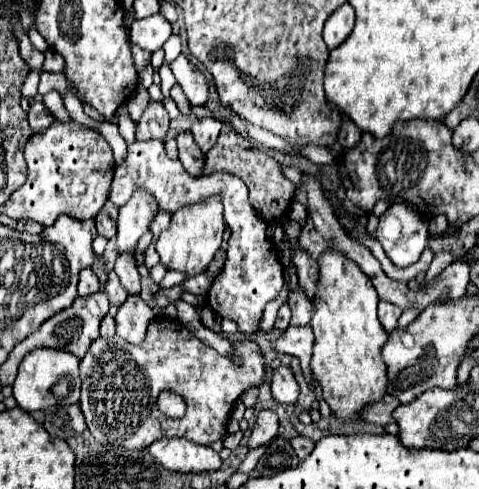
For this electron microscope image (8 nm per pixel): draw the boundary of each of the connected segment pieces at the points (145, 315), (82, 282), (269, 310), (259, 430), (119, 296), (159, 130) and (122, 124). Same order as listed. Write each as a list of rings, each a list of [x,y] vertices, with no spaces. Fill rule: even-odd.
[[[129,296],[129,300],[119,308],[115,316],[117,334],[131,344],[141,344],[145,340],[147,326],[153,318],[153,308],[147,306],[141,296]]]
[[[85,268],[79,274],[79,296],[91,296],[99,292],[99,280],[91,268]]]
[[[285,284],[283,292],[279,292],[279,296],[271,304],[267,304],[263,320],[261,320],[261,330],[273,330],[273,324],[275,324],[275,318],[277,318],[277,310],[281,308],[281,304],[287,302],[287,296],[289,296],[289,288]]]
[[[261,410],[249,436],[249,448],[257,448],[271,442],[277,436],[277,428],[279,428],[277,414],[273,410]]]
[[[109,272],[109,280],[107,280],[107,286],[105,286],[105,292],[109,296],[109,302],[113,306],[121,306],[125,300],[127,300],[127,290],[119,284],[119,278],[115,276],[115,272]]]
[[[149,102],[139,124],[137,124],[137,140],[165,140],[169,128],[169,114],[161,102]]]
[[[123,104],[123,106],[117,110],[117,114],[119,114],[119,132],[121,132],[123,140],[131,144],[131,140],[135,140],[135,124],[131,122],[131,118],[129,118],[129,114],[127,114],[127,106]]]

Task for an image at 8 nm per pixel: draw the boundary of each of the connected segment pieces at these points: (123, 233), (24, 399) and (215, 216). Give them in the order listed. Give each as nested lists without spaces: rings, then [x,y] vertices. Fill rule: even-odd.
[[[135,192],[123,208],[119,208],[117,220],[117,248],[129,250],[137,246],[137,240],[149,230],[151,220],[155,218],[157,204],[147,196],[147,192]]]
[[[37,348],[27,352],[27,356],[19,364],[19,374],[13,382],[13,396],[25,412],[45,410],[49,406],[57,404],[77,404],[79,402],[79,390],[81,390],[81,378],[79,378],[79,358],[73,354],[67,354],[65,350],[53,350],[53,348]]]
[[[213,196],[211,200],[201,200],[199,204],[183,206],[171,214],[169,228],[163,230],[155,240],[157,254],[161,256],[161,262],[169,270],[179,270],[189,276],[197,276],[205,272],[207,264],[221,248],[223,230],[225,230],[225,220],[223,220],[223,204],[219,196]]]

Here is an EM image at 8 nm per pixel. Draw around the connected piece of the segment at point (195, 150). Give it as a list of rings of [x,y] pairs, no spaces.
[[[181,132],[177,136],[177,146],[179,146],[179,160],[185,166],[185,170],[191,176],[199,176],[203,174],[203,160],[205,154],[199,152],[199,146],[195,144],[193,136],[189,132]]]

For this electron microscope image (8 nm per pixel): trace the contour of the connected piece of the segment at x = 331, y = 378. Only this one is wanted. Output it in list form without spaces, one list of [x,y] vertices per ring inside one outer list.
[[[327,250],[319,256],[319,280],[313,296],[315,314],[309,326],[315,334],[311,370],[323,388],[323,400],[339,418],[357,418],[361,410],[385,396],[387,368],[381,358],[381,348],[387,342],[387,332],[377,320],[379,296],[361,268],[345,254]]]

